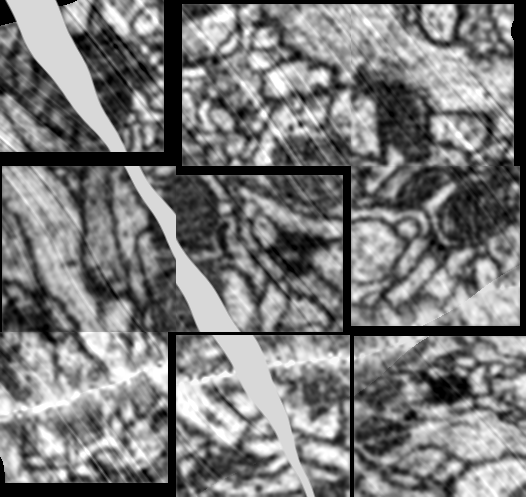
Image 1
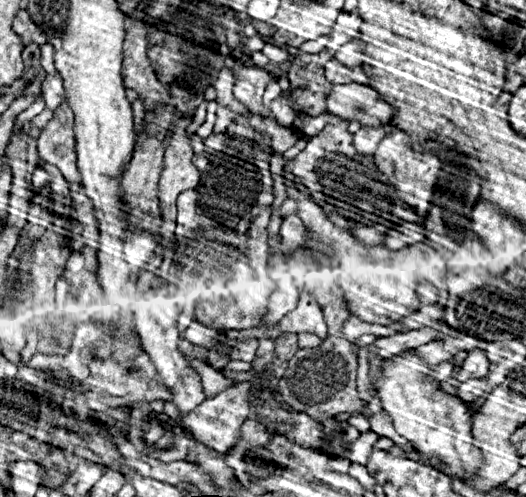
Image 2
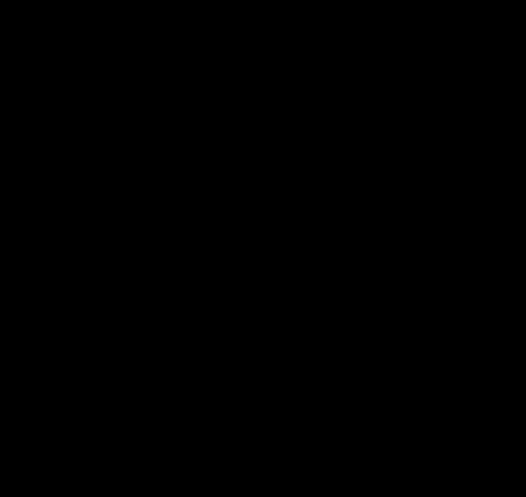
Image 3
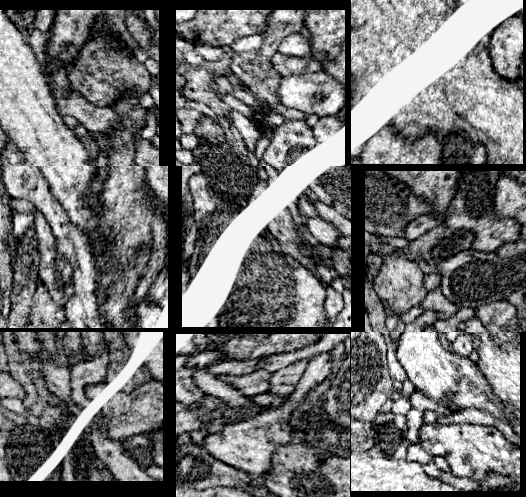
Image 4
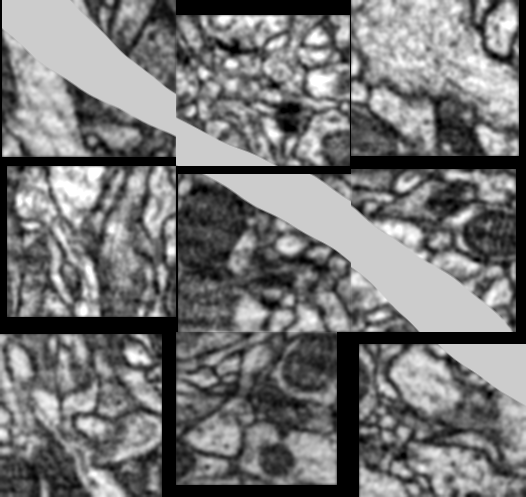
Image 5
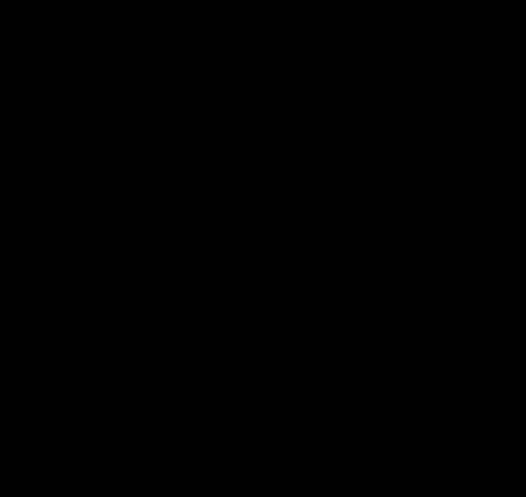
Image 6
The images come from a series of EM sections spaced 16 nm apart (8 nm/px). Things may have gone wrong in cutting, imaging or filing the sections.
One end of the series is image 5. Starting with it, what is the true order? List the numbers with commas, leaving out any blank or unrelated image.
5, 4, 2, 1

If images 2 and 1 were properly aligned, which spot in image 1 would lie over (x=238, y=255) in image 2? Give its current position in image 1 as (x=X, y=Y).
(x=224, y=267)

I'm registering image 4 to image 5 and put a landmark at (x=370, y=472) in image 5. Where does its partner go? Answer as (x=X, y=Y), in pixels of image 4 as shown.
(x=387, y=463)

